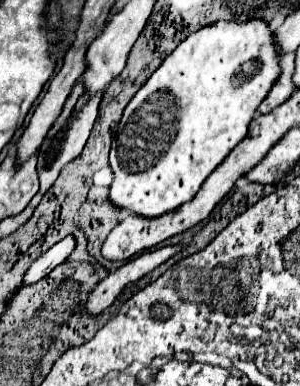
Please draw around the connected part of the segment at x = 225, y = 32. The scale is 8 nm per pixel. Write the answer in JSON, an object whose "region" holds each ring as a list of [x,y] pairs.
{"region":[[[261,17],[243,23],[217,21],[185,37],[125,107],[115,137],[117,151],[109,155],[115,173],[109,201],[143,217],[157,217],[191,201],[215,167],[247,137],[255,111],[281,75],[279,61],[275,35]]]}

